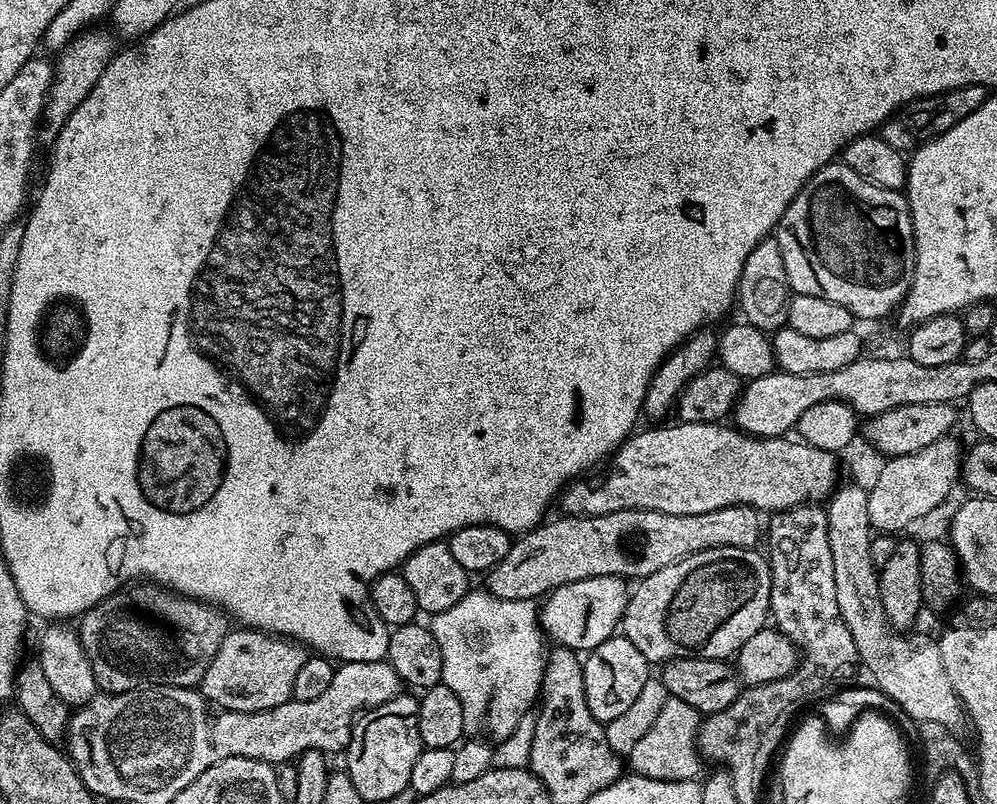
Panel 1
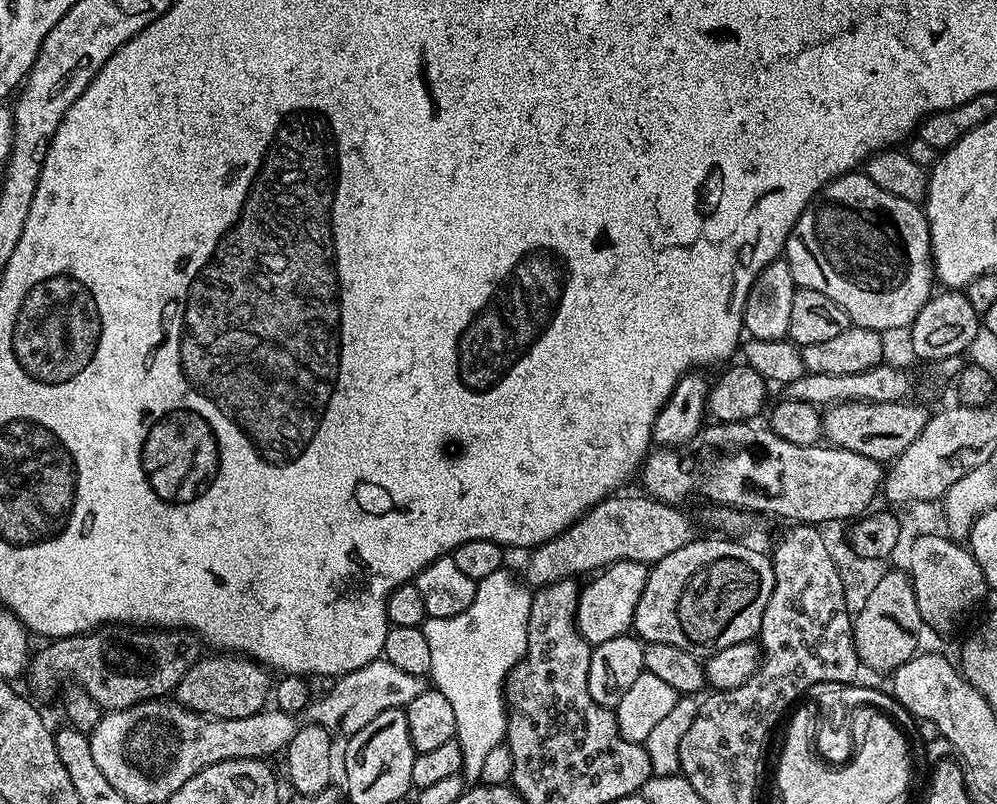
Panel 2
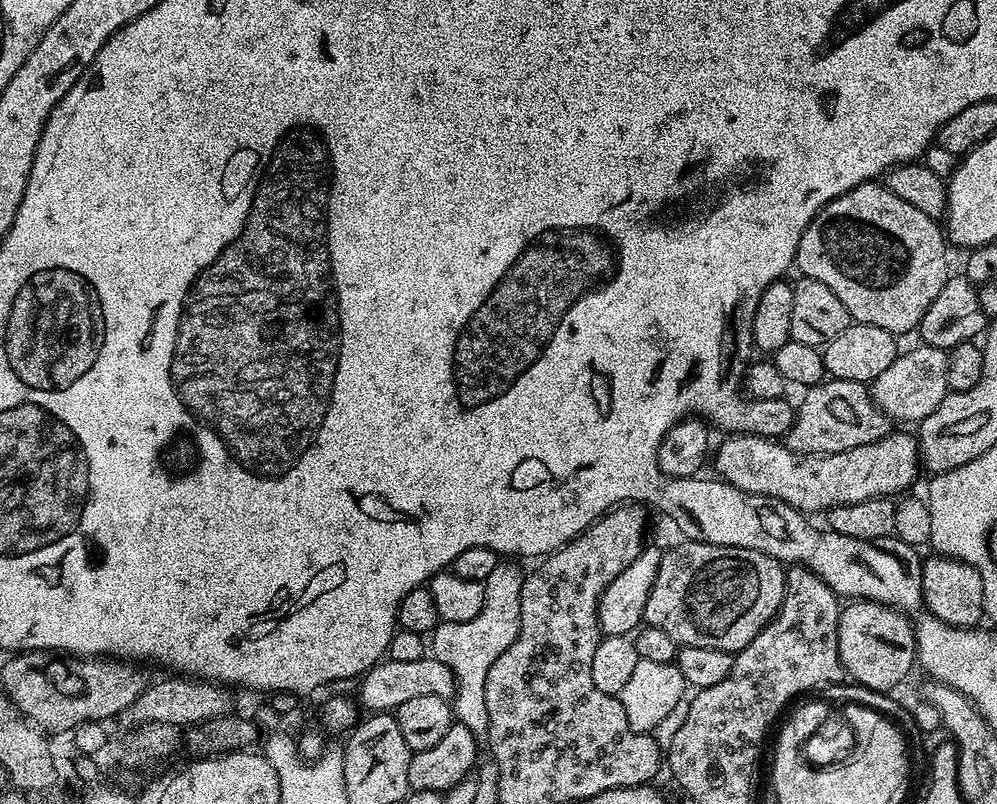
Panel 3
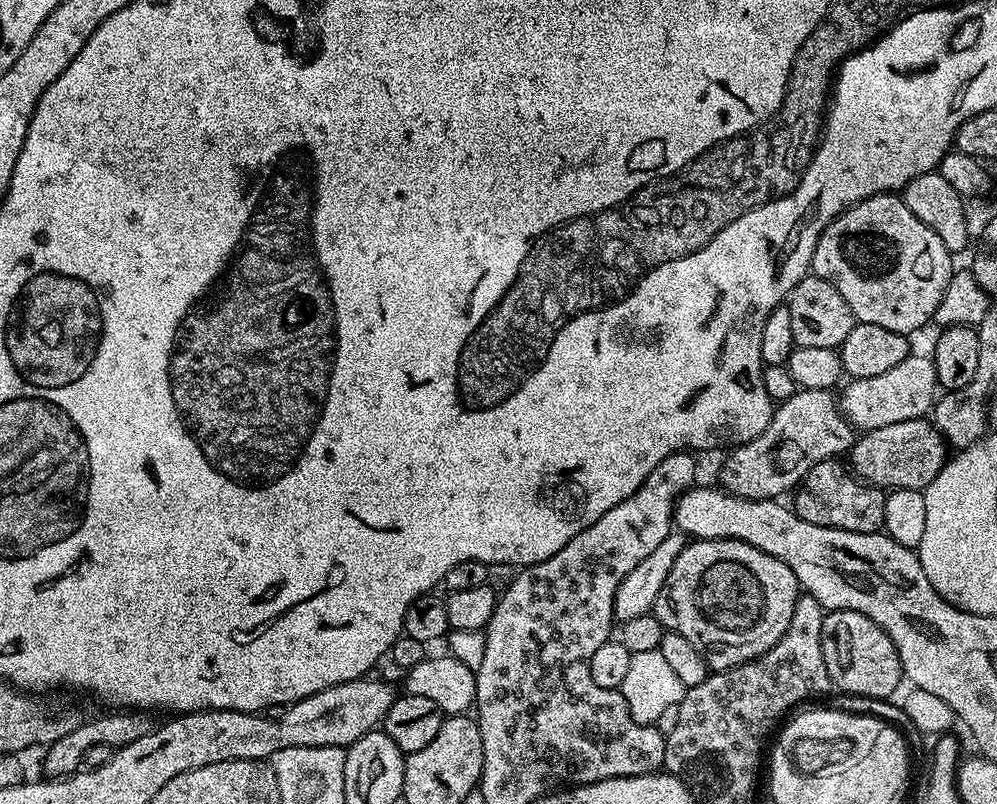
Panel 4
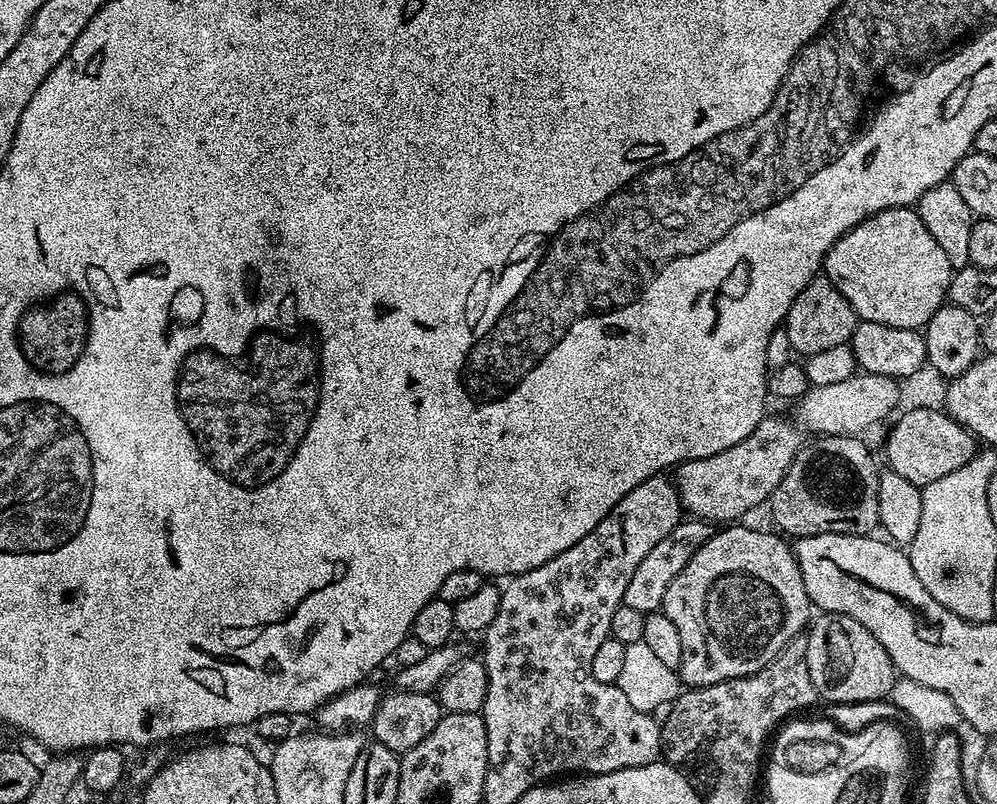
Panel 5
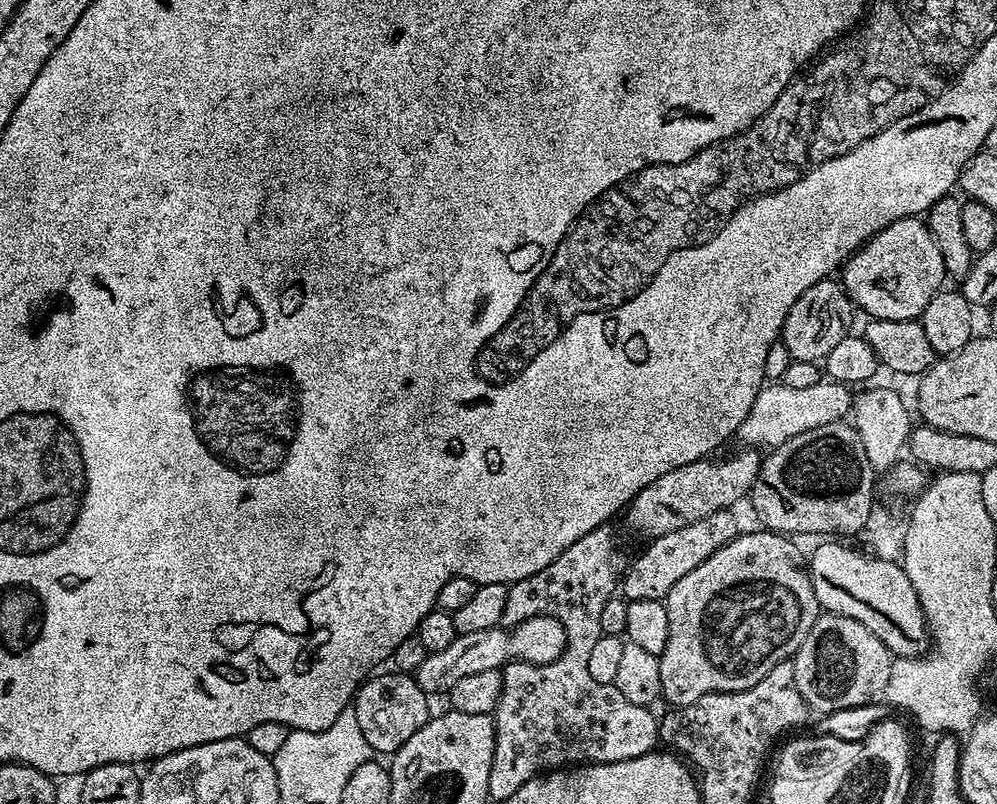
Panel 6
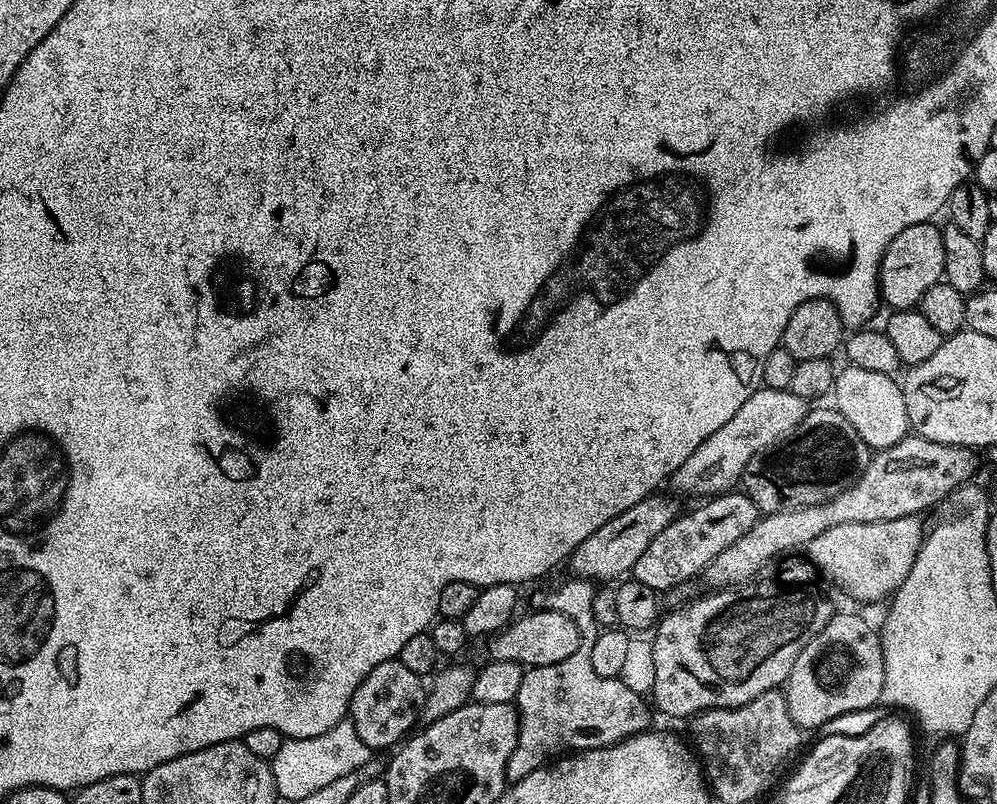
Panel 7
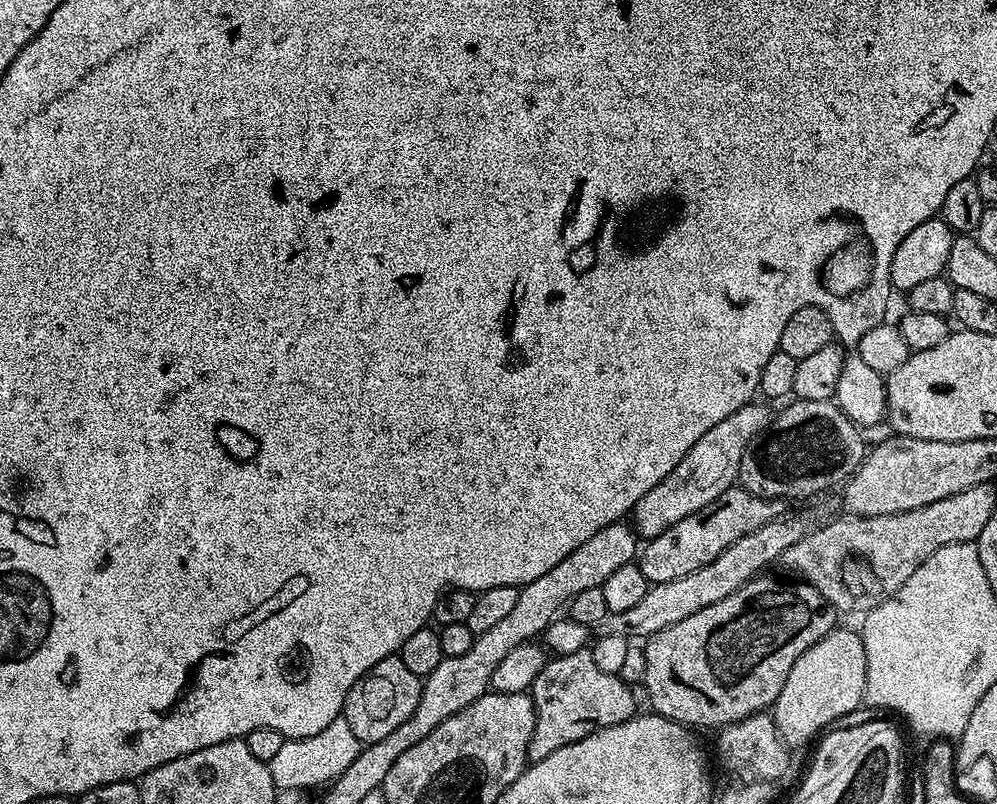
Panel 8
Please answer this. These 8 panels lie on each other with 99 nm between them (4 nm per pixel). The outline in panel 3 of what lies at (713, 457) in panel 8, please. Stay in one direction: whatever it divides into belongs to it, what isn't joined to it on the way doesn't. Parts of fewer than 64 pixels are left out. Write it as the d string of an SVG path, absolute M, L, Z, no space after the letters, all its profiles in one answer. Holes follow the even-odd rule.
M921 343L913 352L897 355L896 361L870 385L872 401L893 421L925 420L948 395L948 352Z

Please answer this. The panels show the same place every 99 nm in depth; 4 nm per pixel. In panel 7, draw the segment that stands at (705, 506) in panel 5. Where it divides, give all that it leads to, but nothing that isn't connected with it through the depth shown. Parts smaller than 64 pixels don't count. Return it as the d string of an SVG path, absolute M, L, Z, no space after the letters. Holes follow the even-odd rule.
M660 495L642 498L642 502L634 502L630 510L622 510L618 518L610 518L606 526L598 526L598 530L594 530L594 534L590 534L590 538L579 544L568 557L566 564L567 567L572 567L571 575L593 582L616 582L627 577L634 562L638 562L638 557L645 552L646 546L650 546L650 542L654 542L654 538L658 538L658 534L662 534L662 530L666 530L666 526L670 526L670 522L681 515L682 507L675 500L675 495Z

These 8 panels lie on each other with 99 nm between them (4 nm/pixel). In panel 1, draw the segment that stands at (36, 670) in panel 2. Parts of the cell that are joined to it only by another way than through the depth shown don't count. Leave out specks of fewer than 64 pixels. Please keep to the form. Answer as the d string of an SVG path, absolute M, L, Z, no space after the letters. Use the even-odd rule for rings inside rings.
M140 582L107 596L78 620L82 646L89 654L95 654L92 656L92 669L96 675L96 687L104 694L129 692L154 684L196 688L229 631L229 617L215 604L191 600L188 596L165 590L161 585L151 582Z

